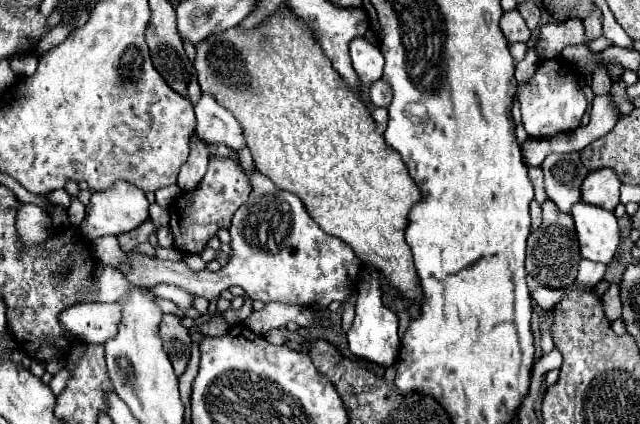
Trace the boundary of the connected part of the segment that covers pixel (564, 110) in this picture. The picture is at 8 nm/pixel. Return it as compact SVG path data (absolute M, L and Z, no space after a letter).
M551 58L537 66L531 80L519 84L517 90L519 108L521 108L525 132L531 138L549 138L561 132L571 132L581 126L581 118L589 102L581 88L581 76L575 72L577 70L565 66L561 60Z

